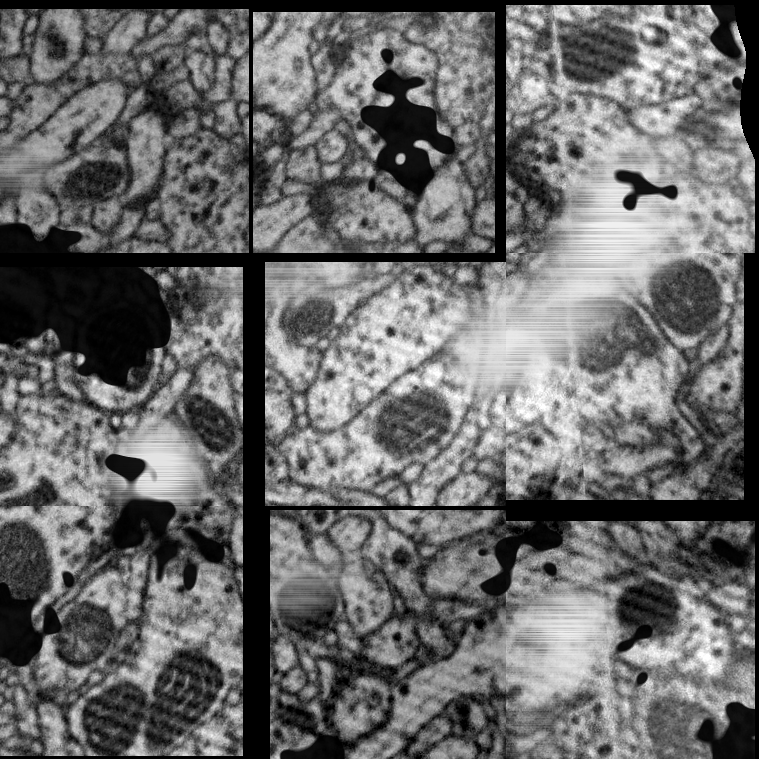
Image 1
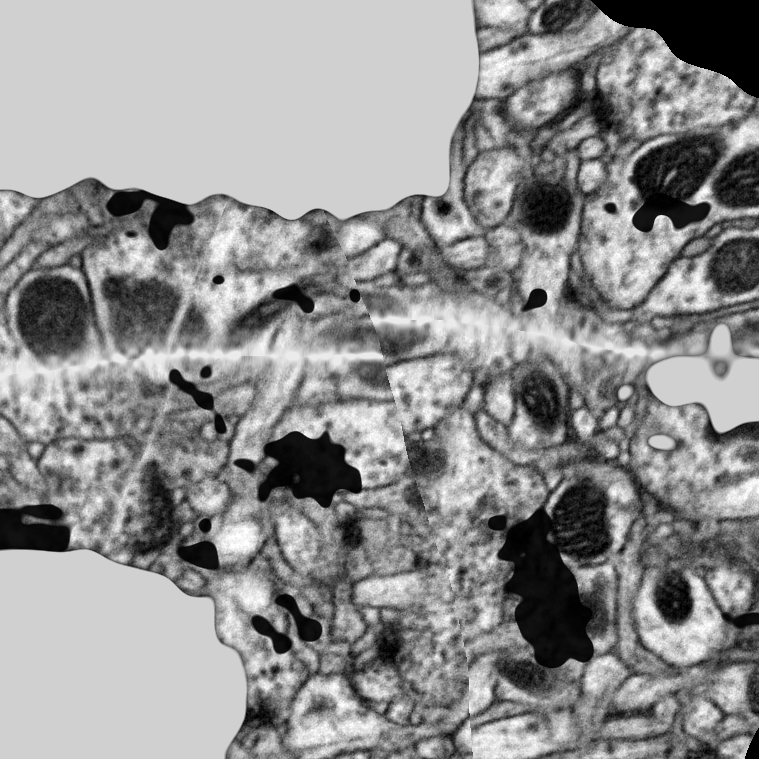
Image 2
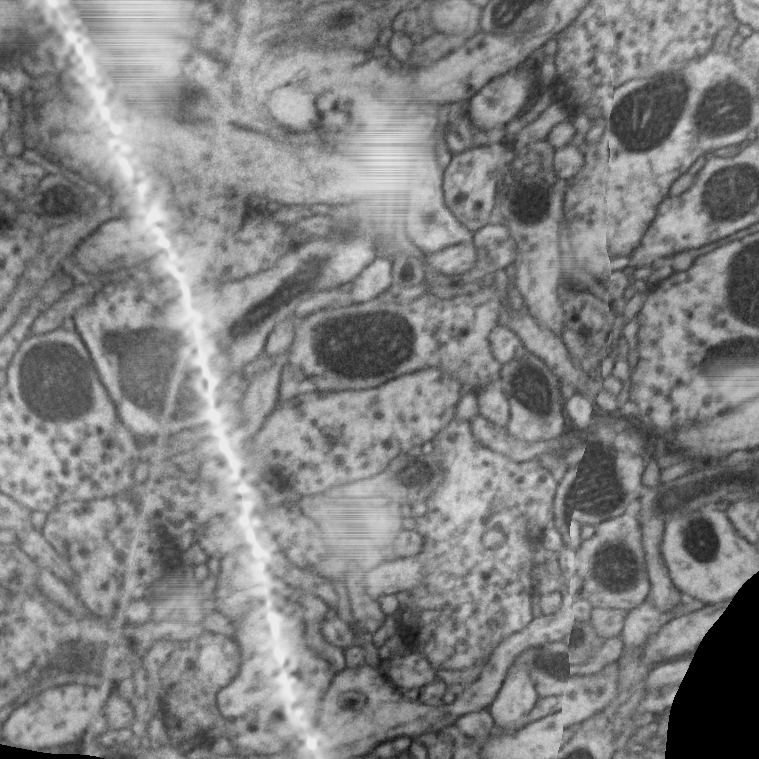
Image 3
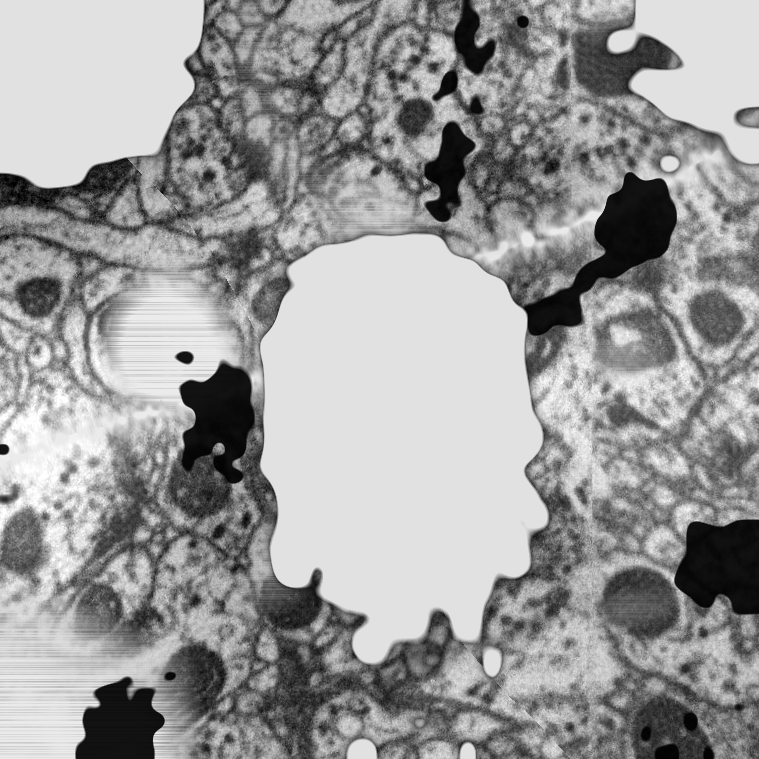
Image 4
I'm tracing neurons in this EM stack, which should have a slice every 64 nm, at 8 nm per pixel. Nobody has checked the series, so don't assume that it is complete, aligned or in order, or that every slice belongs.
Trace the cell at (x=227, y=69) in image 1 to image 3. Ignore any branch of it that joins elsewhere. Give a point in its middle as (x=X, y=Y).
(x=608, y=568)

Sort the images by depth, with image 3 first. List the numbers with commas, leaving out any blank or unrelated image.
3, 2, 1, 4

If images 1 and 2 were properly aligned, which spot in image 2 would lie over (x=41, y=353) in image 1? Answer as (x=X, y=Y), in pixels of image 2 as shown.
(x=658, y=551)

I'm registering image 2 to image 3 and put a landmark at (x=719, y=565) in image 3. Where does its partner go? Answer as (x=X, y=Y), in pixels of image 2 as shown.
(x=689, y=630)

